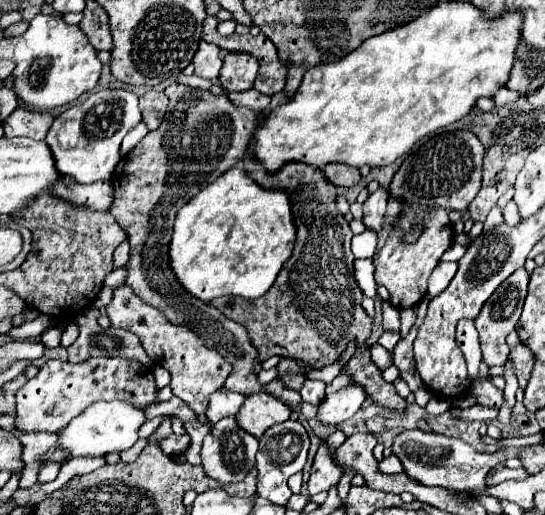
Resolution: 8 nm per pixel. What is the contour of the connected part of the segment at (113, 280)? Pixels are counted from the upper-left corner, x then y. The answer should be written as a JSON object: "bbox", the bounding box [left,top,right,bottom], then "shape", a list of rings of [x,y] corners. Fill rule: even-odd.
{"bbox":[104,267,124,289],"shape":[[[122,267],[122,269],[114,269],[114,271],[110,271],[110,273],[106,275],[106,279],[104,279],[104,285],[112,287],[112,289],[124,285],[124,267]]]}

